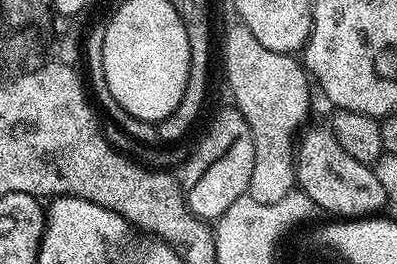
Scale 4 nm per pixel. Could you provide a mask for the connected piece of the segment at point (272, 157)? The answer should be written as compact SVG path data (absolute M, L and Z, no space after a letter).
M236 25L225 34L221 58L225 61L225 78L233 93L232 105L247 120L255 144L255 164L251 168L248 197L259 204L279 204L279 200L295 188L295 135L306 125L311 79L294 55L271 52L271 48L255 40L251 28Z

